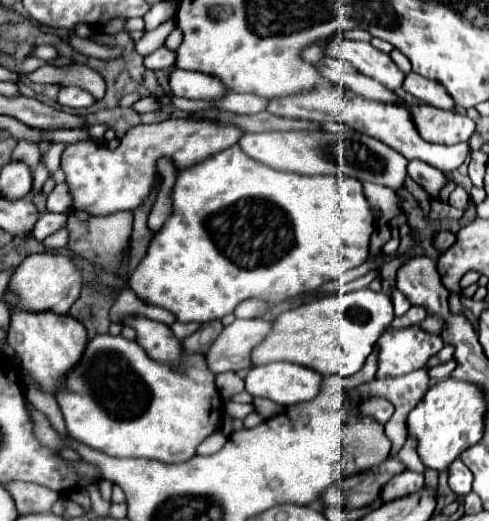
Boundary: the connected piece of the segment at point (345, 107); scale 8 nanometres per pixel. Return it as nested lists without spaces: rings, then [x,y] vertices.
[[[318,89],[318,91],[308,91],[300,95],[290,95],[290,97],[280,97],[280,99],[270,99],[268,103],[268,113],[278,115],[278,117],[288,117],[288,119],[306,119],[306,121],[338,121],[344,123],[346,127],[352,127],[360,133],[366,133],[370,137],[380,139],[382,143],[390,145],[398,153],[402,153],[408,161],[418,159],[424,161],[442,173],[456,171],[466,157],[470,155],[470,145],[468,143],[456,143],[456,145],[434,145],[428,143],[420,137],[412,115],[408,107],[404,105],[382,105],[376,101],[366,101],[364,97],[358,97],[346,89]]]

